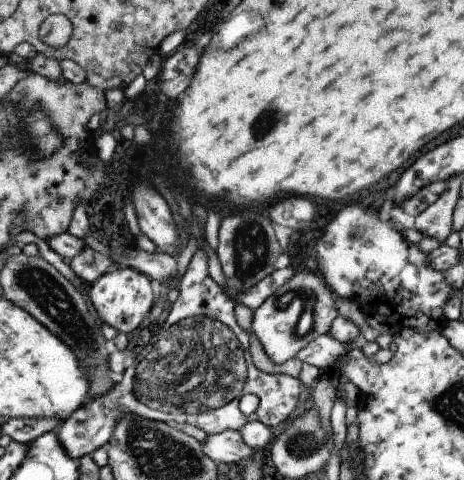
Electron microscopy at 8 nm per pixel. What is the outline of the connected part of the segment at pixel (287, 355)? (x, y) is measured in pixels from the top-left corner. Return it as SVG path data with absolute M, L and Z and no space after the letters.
M310 269L292 274L282 286L278 286L258 308L253 311L250 331L260 342L264 354L274 364L282 364L302 350L316 336L327 334L337 316L332 292L317 273Z

